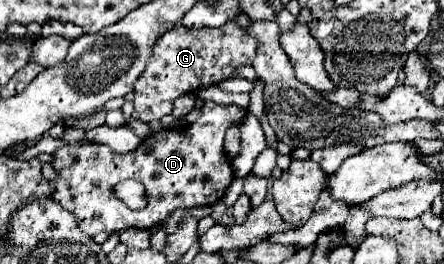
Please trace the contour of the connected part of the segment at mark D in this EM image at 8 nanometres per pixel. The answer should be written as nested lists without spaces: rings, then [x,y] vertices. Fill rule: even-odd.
[[[207,101],[201,109],[201,115],[195,123],[179,127],[179,129],[161,129],[157,133],[151,133],[143,143],[129,153],[113,153],[107,145],[89,143],[83,147],[63,147],[53,153],[53,167],[59,173],[59,181],[51,181],[51,187],[55,189],[53,199],[57,203],[75,213],[77,223],[81,231],[89,237],[95,237],[101,231],[107,233],[119,233],[121,229],[153,229],[161,225],[175,209],[189,209],[189,207],[203,207],[203,205],[215,205],[221,201],[233,183],[233,167],[223,151],[223,137],[229,127],[233,127],[237,121],[243,121],[247,117],[247,109],[237,105],[217,105],[213,101]],[[123,179],[135,179],[143,183],[147,193],[147,207],[141,211],[131,211],[123,201],[119,201],[113,195],[113,185],[117,185]]]

